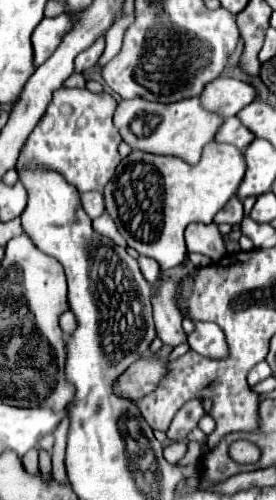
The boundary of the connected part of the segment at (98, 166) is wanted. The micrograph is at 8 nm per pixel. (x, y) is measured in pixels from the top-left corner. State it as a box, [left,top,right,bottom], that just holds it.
[18,88,122,192]

